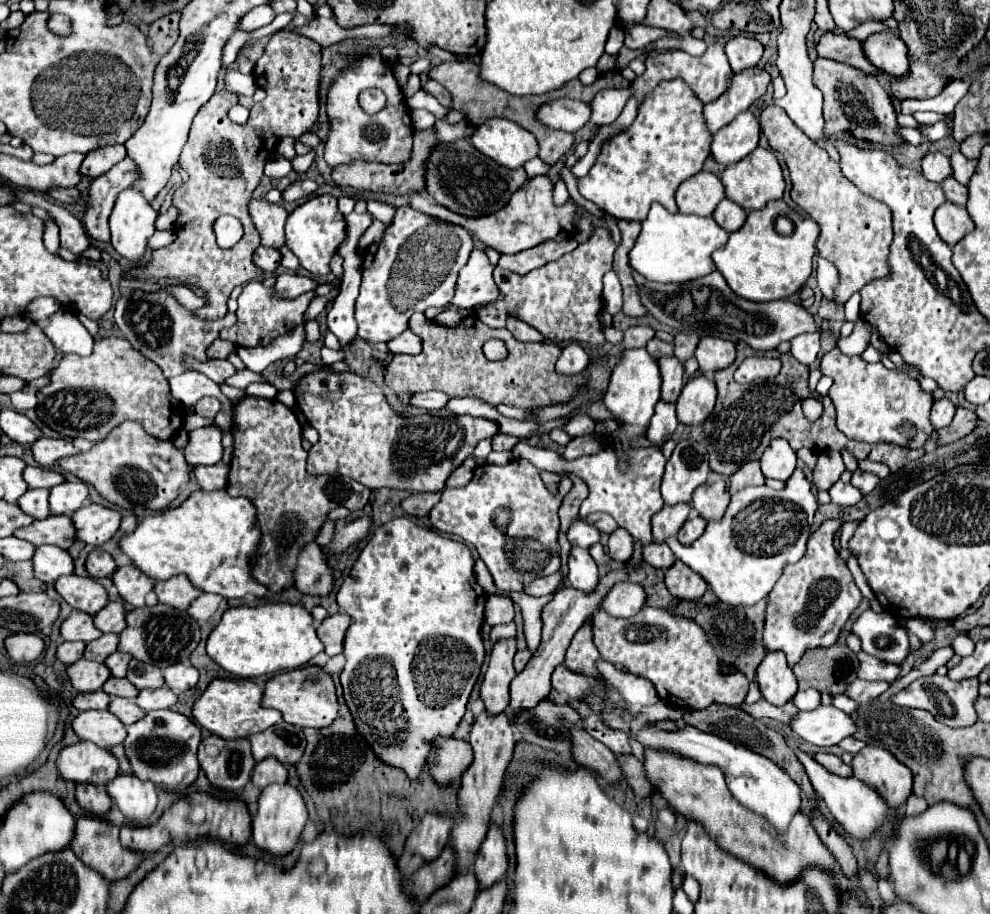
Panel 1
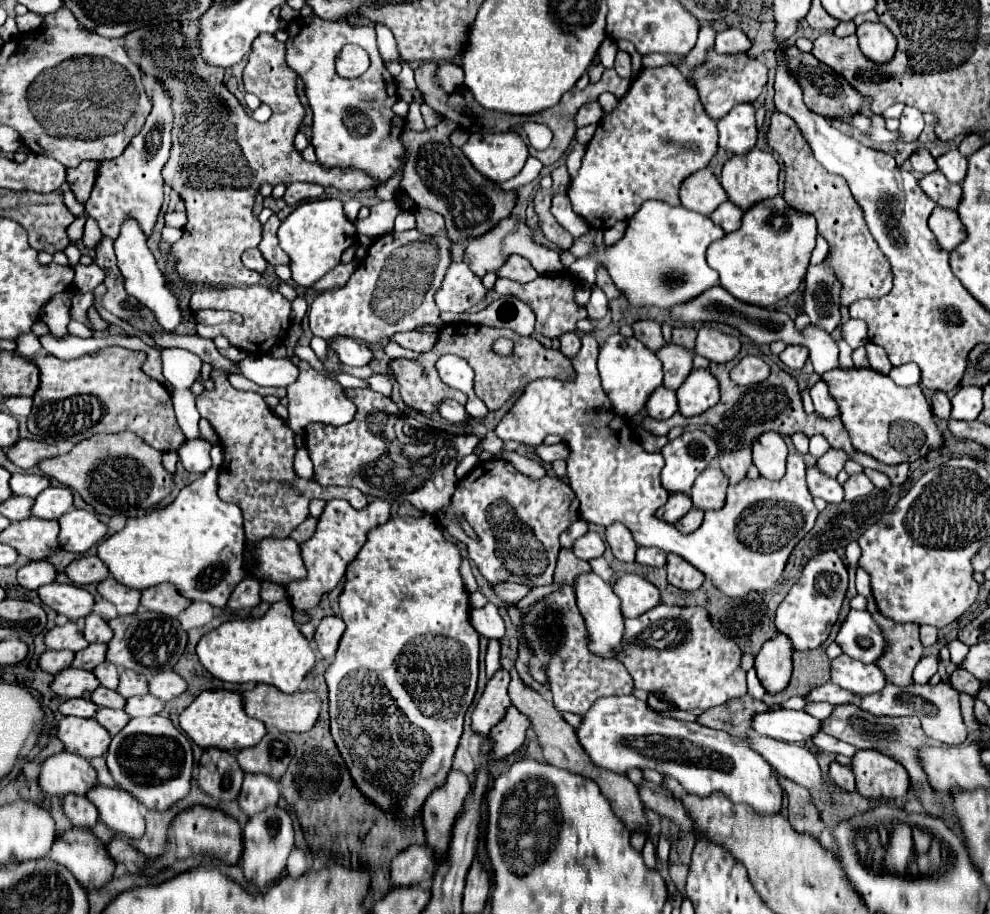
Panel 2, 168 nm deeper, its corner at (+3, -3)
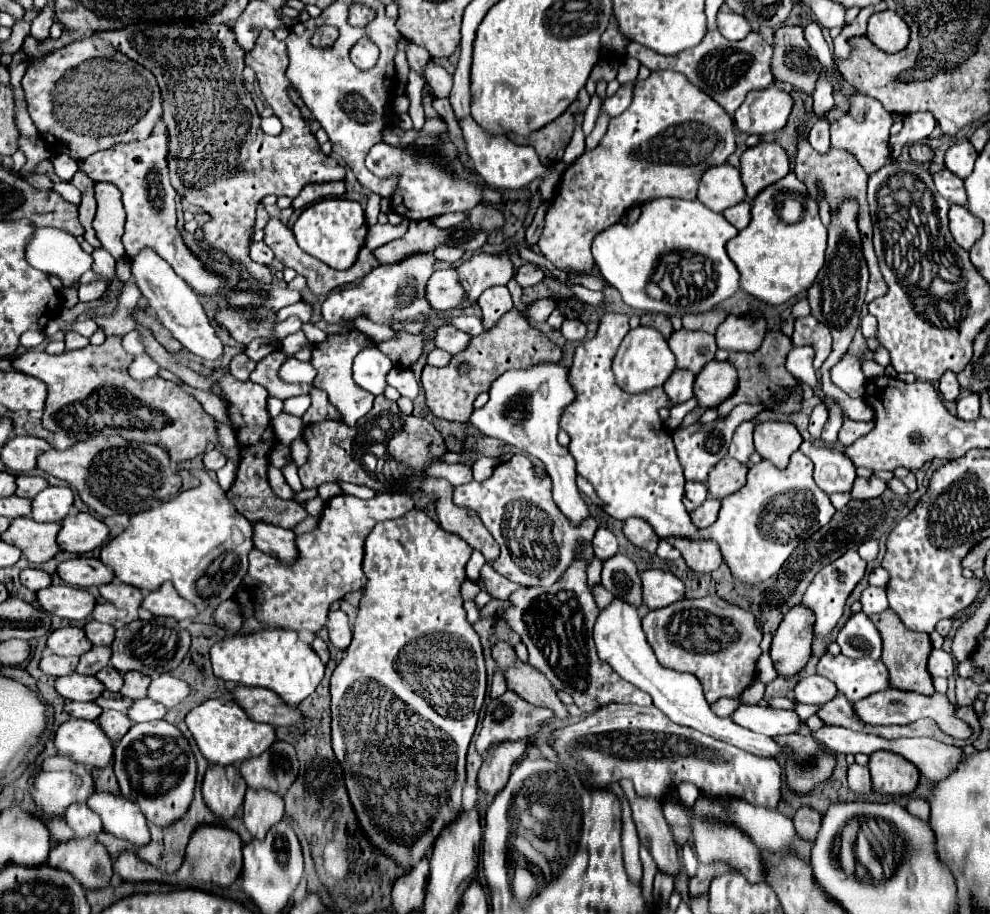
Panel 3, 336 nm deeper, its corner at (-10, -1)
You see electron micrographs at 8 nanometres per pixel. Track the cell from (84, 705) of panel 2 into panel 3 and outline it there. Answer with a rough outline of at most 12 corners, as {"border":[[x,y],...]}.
{"border":[[66,702],[70,716],[96,720],[102,708],[96,702]]}

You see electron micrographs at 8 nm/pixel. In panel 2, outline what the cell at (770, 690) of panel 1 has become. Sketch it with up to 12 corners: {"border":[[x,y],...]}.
{"border":[[787,636],[767,640],[755,656],[763,688],[781,692],[791,678],[793,646]]}

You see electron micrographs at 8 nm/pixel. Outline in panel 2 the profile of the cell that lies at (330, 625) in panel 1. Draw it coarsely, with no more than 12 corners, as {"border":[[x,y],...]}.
{"border":[[325,616],[315,630],[315,642],[327,662],[333,660],[345,624]]}

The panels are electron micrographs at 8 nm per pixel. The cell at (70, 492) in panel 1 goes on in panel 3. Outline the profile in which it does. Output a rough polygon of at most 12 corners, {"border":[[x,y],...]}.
{"border":[[48,486],[32,502],[36,522],[62,522],[74,504],[66,486]]}

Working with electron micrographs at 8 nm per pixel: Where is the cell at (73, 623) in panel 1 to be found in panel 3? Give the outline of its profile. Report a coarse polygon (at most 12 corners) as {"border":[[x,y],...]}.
{"border":[[68,626],[50,634],[58,656],[82,656],[92,648],[84,628]]}

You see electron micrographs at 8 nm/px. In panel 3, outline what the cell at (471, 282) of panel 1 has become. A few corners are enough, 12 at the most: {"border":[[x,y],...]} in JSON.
{"border":[[456,268],[434,272],[426,290],[440,312],[466,302]]}

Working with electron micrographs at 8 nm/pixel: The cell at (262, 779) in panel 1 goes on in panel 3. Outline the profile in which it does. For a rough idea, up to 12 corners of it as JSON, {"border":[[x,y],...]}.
{"border":[[248,790],[244,826],[254,838],[284,816],[284,798]]}

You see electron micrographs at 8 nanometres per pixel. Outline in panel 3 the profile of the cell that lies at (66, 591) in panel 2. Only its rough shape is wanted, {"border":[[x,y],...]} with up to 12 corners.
{"border":[[76,586],[38,590],[44,610],[72,622],[92,616],[94,596]]}

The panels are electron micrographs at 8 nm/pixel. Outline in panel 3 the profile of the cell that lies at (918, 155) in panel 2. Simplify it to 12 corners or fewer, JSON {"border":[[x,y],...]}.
{"border":[[912,144],[908,152],[918,164],[932,162],[934,150],[926,144]]}

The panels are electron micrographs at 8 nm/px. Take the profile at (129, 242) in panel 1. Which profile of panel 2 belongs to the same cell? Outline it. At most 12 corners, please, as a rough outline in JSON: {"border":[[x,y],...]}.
{"border":[[135,220],[115,240],[129,296],[175,332],[183,314]]}

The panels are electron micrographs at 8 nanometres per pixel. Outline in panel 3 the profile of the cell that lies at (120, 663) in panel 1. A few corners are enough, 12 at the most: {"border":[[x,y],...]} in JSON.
{"border":[[114,666],[96,674],[108,690],[120,692],[124,674]]}

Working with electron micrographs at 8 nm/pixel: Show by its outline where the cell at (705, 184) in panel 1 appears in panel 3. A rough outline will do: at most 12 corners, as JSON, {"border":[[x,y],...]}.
{"border":[[730,164],[708,168],[698,200],[714,212],[746,198]]}

